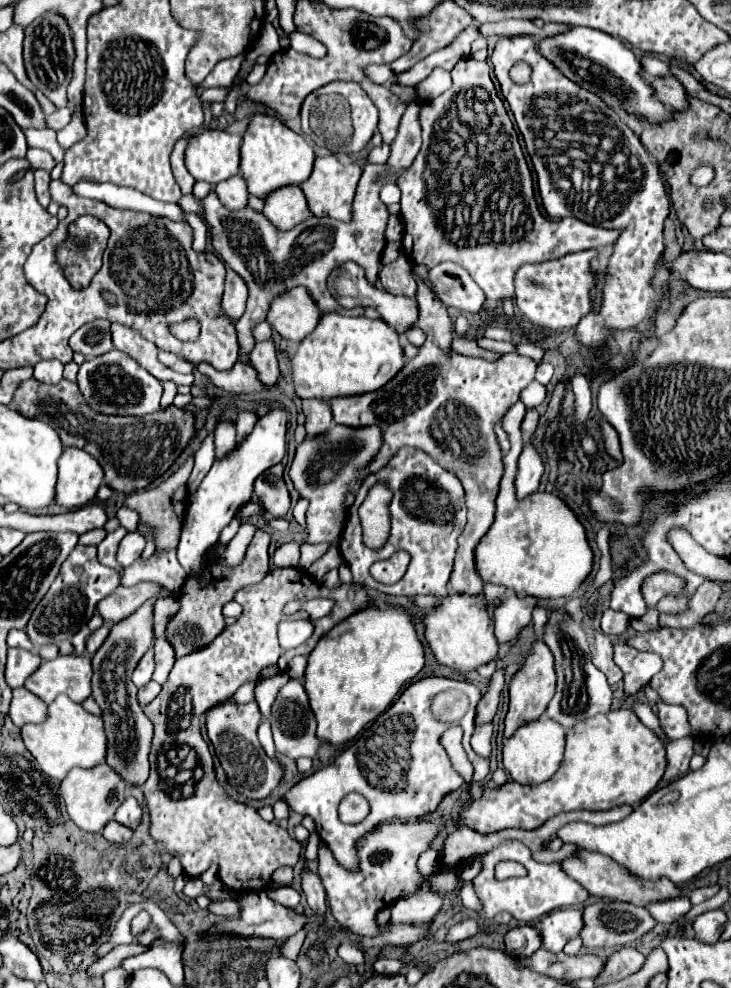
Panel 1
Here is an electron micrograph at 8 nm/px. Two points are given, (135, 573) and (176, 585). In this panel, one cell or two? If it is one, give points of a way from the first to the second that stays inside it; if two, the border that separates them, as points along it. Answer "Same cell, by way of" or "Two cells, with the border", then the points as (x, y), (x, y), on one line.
Same cell, by way of (155, 573)

